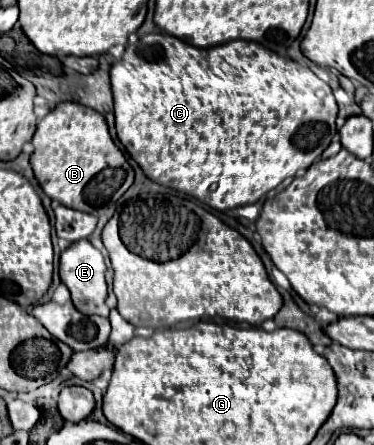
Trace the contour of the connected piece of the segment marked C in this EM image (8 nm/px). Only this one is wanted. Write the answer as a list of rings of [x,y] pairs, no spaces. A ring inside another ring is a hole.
[[[155,32],[139,38],[135,44],[129,44],[125,48],[125,54],[119,62],[111,66],[111,88],[113,88],[113,98],[115,98],[115,128],[117,128],[117,138],[125,146],[125,150],[133,156],[133,160],[141,166],[147,178],[153,182],[173,188],[177,192],[189,194],[203,204],[207,204],[213,210],[233,210],[245,204],[255,204],[265,196],[269,190],[277,188],[285,178],[295,176],[299,170],[307,170],[315,158],[323,154],[323,150],[331,144],[333,134],[337,132],[335,120],[337,120],[337,102],[333,96],[333,90],[329,84],[319,80],[309,68],[297,64],[291,58],[283,58],[265,46],[257,42],[245,42],[245,40],[235,40],[227,42],[221,46],[213,48],[197,48],[191,46],[171,34],[165,32]]]

